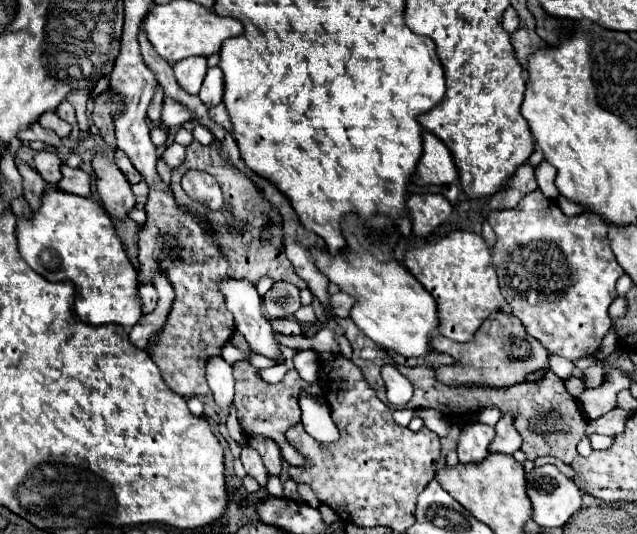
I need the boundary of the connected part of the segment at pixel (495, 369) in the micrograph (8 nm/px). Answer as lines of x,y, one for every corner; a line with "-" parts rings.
494,312
488,320
484,320
476,340
466,344
456,344
446,336
436,334
432,340
432,348
448,352
456,364
454,366
440,366
436,376
440,382
452,386
486,386
486,388
510,388
526,380
528,374
538,372
548,366
548,350
532,336
526,334
526,328
516,316
506,312

